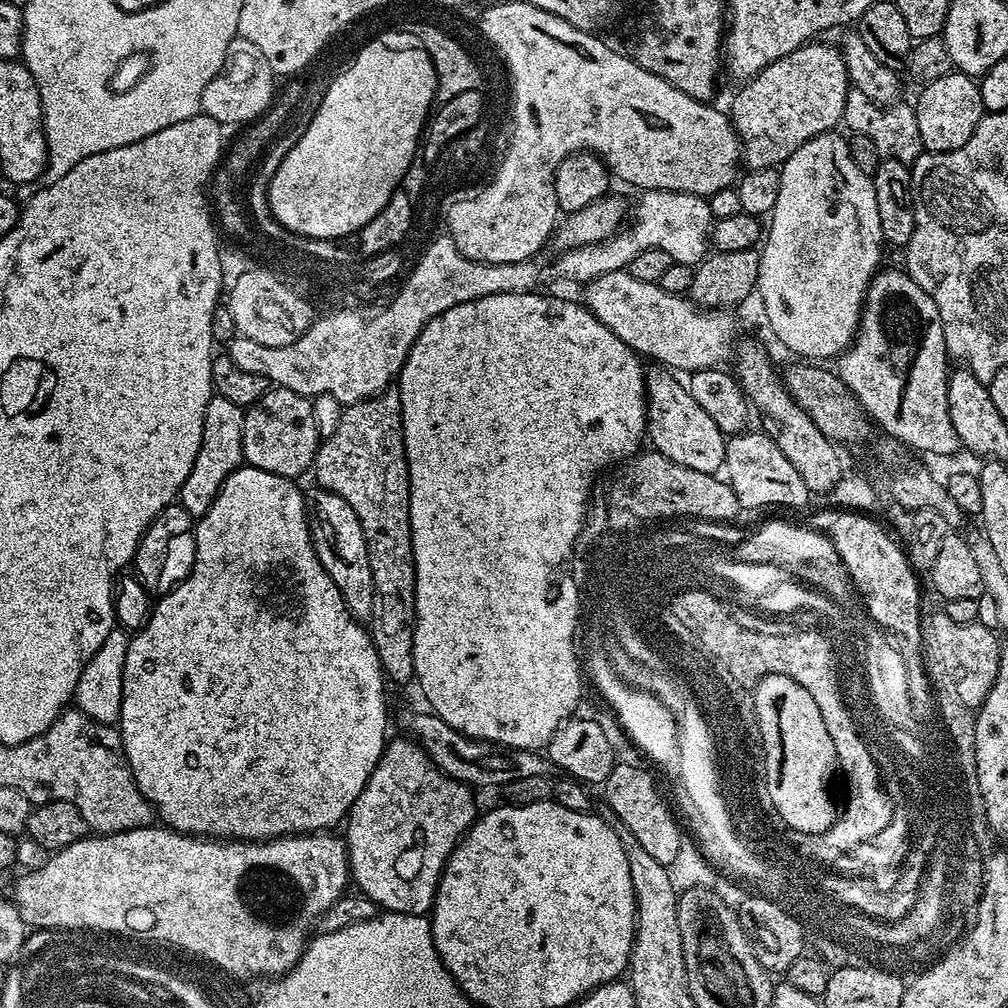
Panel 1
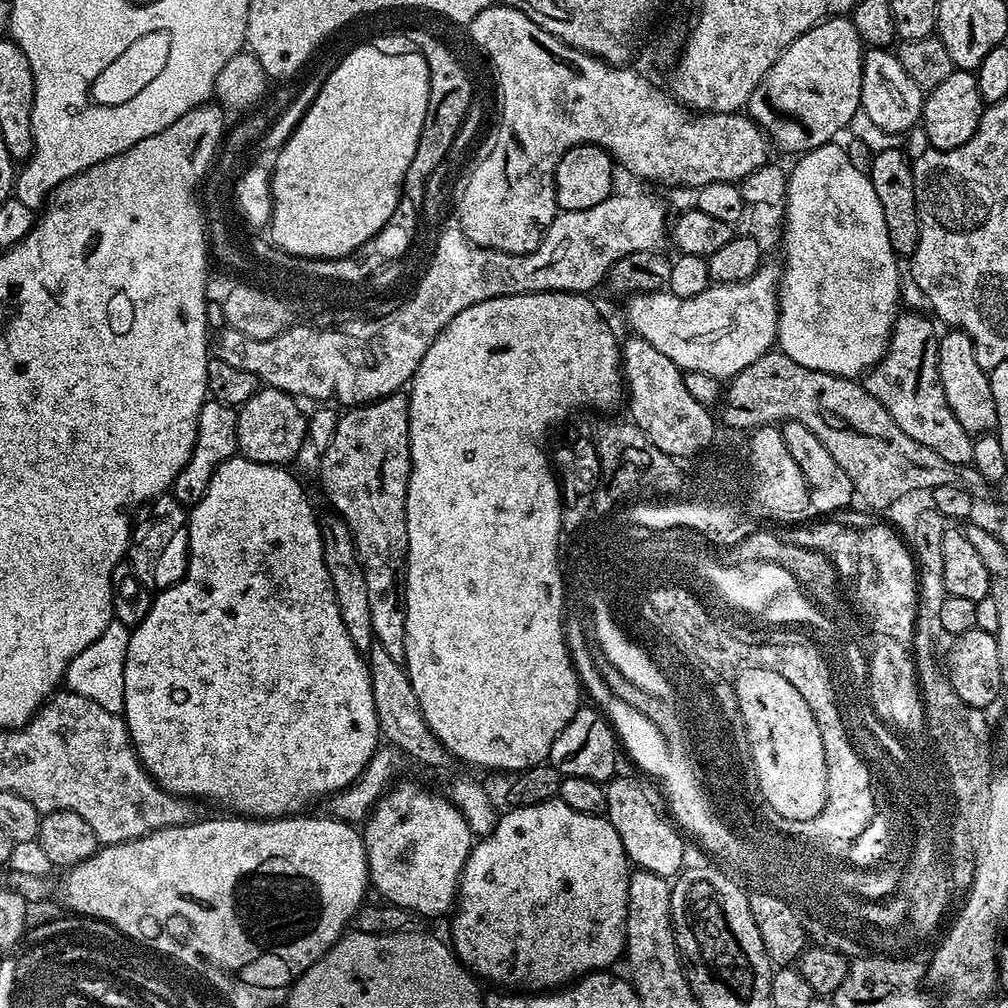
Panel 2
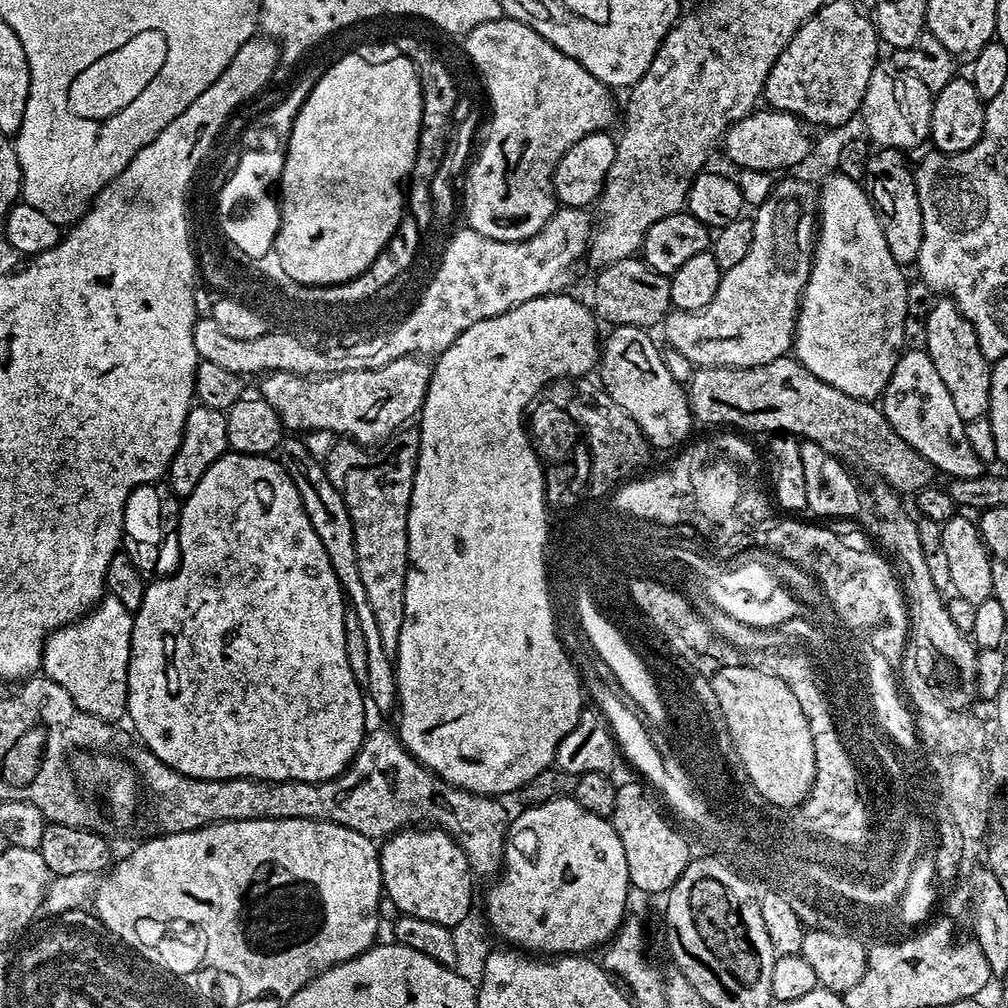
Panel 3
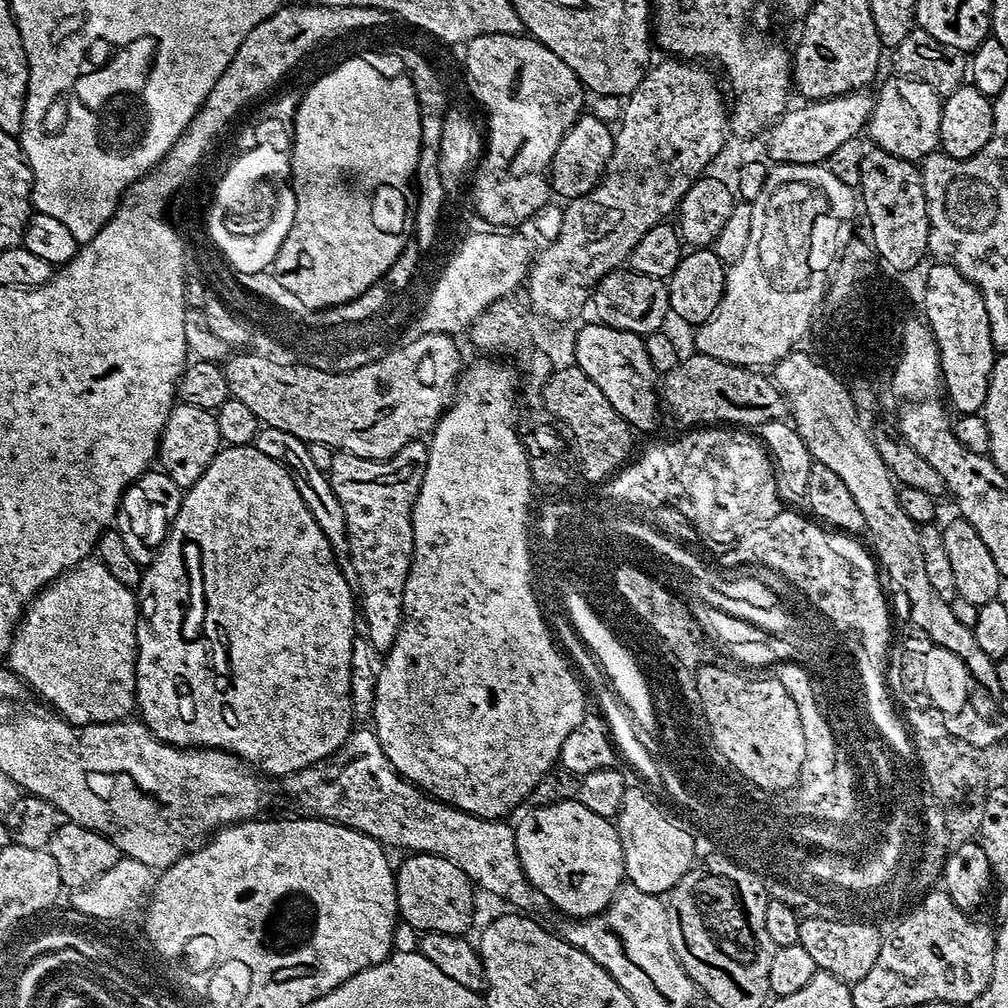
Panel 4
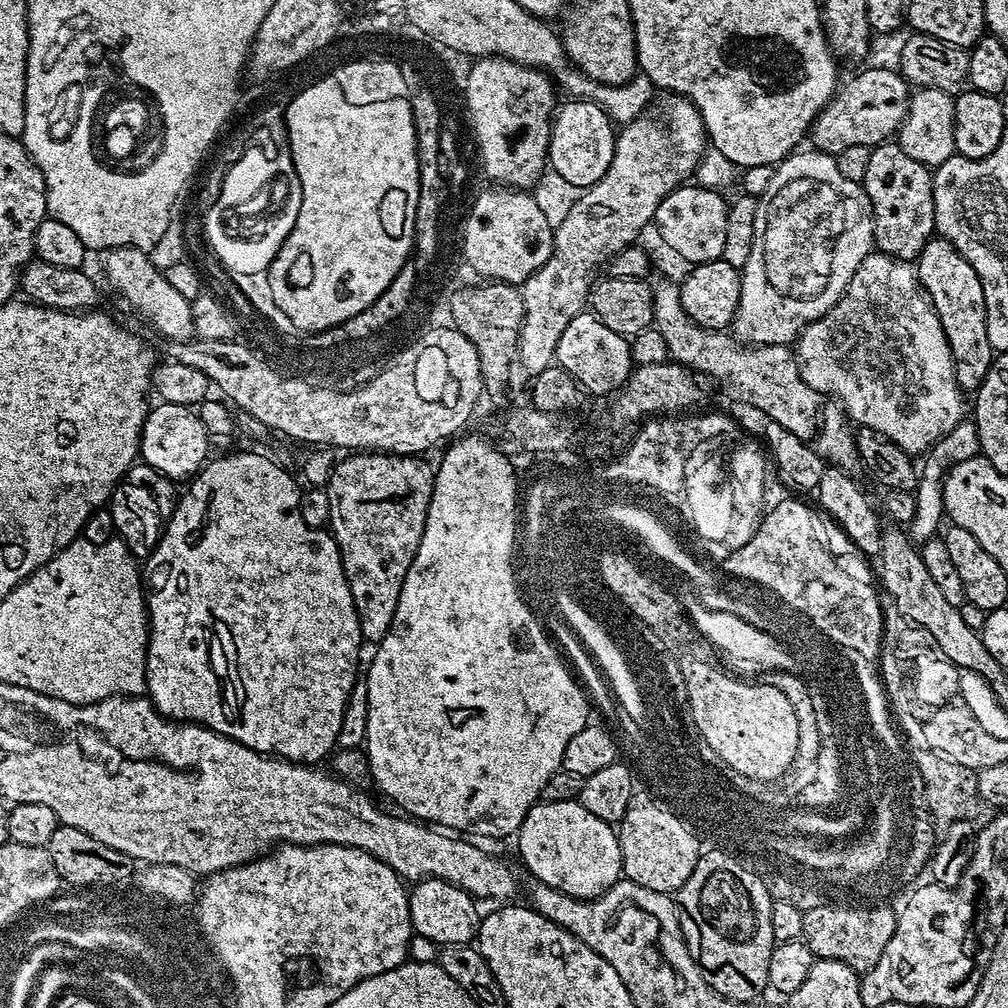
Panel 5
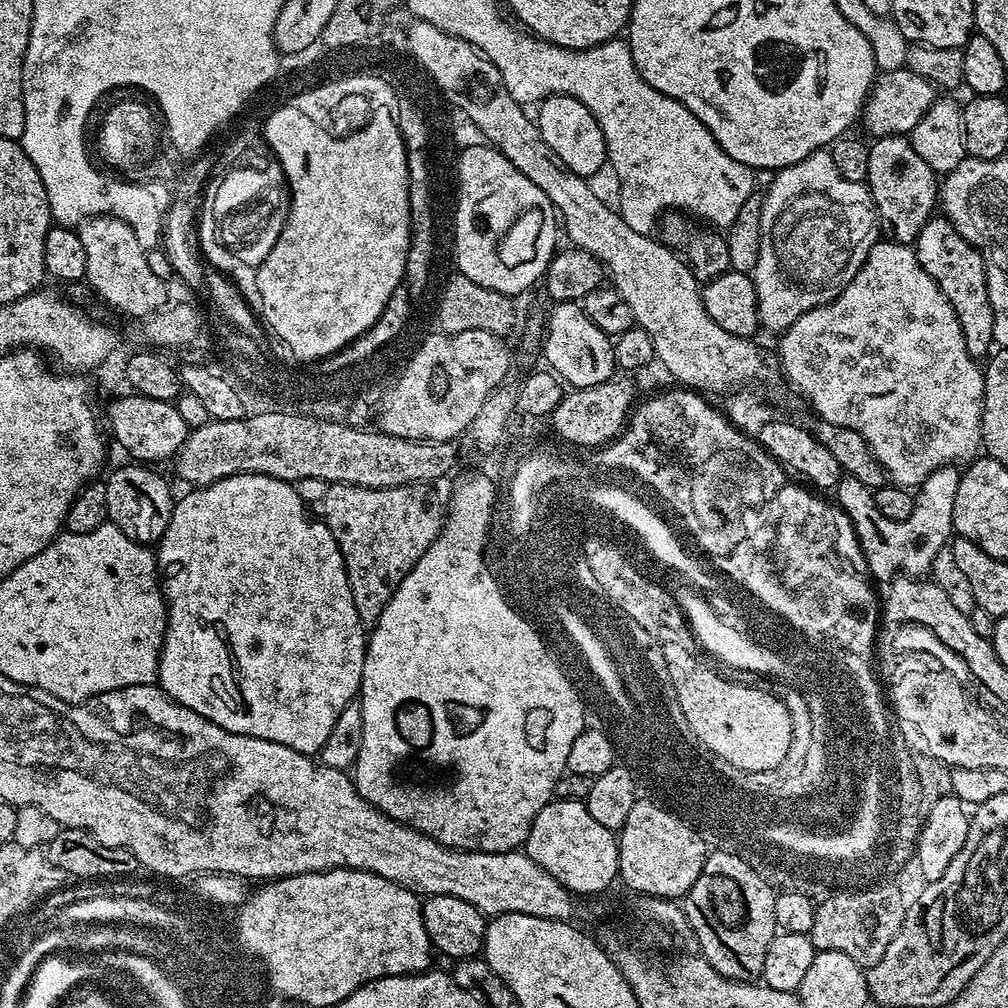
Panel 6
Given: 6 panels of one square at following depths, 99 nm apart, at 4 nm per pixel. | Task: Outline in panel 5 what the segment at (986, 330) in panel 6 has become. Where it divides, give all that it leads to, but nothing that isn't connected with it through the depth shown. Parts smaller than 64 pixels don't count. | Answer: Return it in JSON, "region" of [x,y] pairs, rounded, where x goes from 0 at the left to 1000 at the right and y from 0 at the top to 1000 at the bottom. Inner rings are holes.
{"region":[[[936,236],[921,238],[915,252],[909,255],[907,265],[913,285],[927,304],[931,319],[935,319],[935,327],[942,339],[950,383],[957,390],[967,390],[974,383],[986,356],[982,335],[978,331],[978,300],[974,280],[970,272],[966,272],[966,264],[962,264],[946,243]]]}

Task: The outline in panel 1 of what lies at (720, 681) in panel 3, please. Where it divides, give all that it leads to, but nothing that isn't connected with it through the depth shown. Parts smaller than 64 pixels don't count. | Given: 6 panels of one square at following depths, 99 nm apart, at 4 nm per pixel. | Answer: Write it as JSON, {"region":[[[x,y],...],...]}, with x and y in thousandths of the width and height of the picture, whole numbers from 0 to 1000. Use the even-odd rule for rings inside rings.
{"region":[[[762,669],[751,675],[746,687],[751,723],[757,742],[759,772],[764,792],[787,825],[799,829],[820,826],[831,813],[831,798],[825,795],[821,777],[830,761],[823,724],[815,716],[812,696],[792,677],[776,669]]]}

